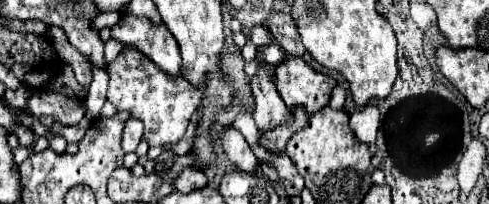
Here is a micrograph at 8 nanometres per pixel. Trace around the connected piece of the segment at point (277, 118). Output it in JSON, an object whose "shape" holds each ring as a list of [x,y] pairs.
{"shape":[[[257,57],[257,63],[259,63],[259,69],[251,77],[253,95],[257,101],[257,109],[255,109],[253,117],[259,127],[259,133],[267,133],[267,131],[275,129],[277,125],[287,123],[291,117],[291,111],[281,101],[281,95],[275,89],[275,83],[273,83],[275,67],[265,63],[259,57]]]}

